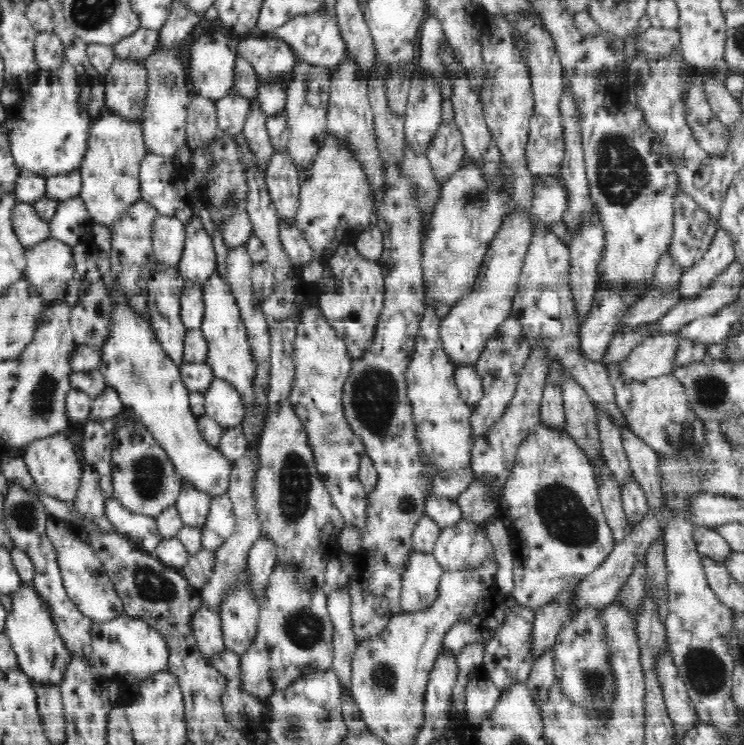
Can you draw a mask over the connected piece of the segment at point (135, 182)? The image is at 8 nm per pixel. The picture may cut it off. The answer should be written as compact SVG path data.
M105 110L88 132L88 151L78 172L82 179L79 198L85 203L93 222L107 226L122 220L122 216L141 199L139 170L147 151L139 120L124 120L120 115Z

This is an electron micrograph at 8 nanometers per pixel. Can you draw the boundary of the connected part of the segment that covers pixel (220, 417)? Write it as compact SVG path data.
M214 378L204 390L205 415L218 422L223 430L240 427L246 414L244 399L228 380Z

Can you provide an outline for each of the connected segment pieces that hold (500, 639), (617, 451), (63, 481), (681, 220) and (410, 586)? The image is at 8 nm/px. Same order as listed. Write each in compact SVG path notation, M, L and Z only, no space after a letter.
M516 602L516 606L508 614L504 614L504 624L498 630L494 630L492 640L484 644L482 667L500 691L510 689L517 683L526 683L530 677L530 672L536 662L531 651L530 640L534 613L535 610L529 610Z
M596 410L601 430L601 454L608 464L608 469L612 469L618 487L622 488L633 478L629 458L623 448L622 432L604 411Z
M60 433L48 440L36 441L28 446L27 452L23 455L30 475L34 478L38 488L63 502L72 502L78 494L80 480L83 474L82 458L74 451L67 433Z
M680 191L675 197L669 255L684 271L702 260L720 226L687 192Z
M414 550L402 576L402 612L423 612L431 608L439 596L440 578L444 571L432 553Z

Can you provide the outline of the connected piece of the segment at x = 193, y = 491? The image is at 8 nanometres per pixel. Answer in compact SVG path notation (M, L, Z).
M184 484L174 506L178 509L178 514L186 526L201 529L206 524L210 502L210 496L200 492L197 488Z

